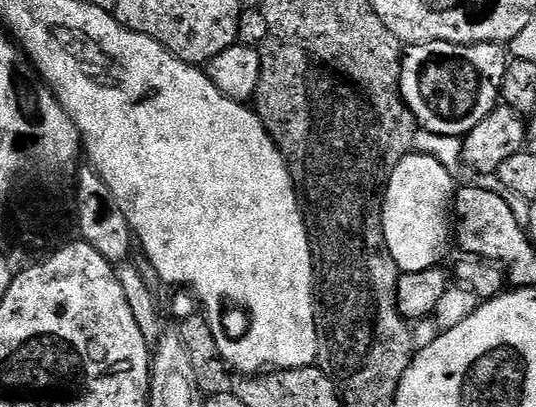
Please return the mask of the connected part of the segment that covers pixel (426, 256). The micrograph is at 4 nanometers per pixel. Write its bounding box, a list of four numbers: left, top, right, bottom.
[382,153,455,273]

